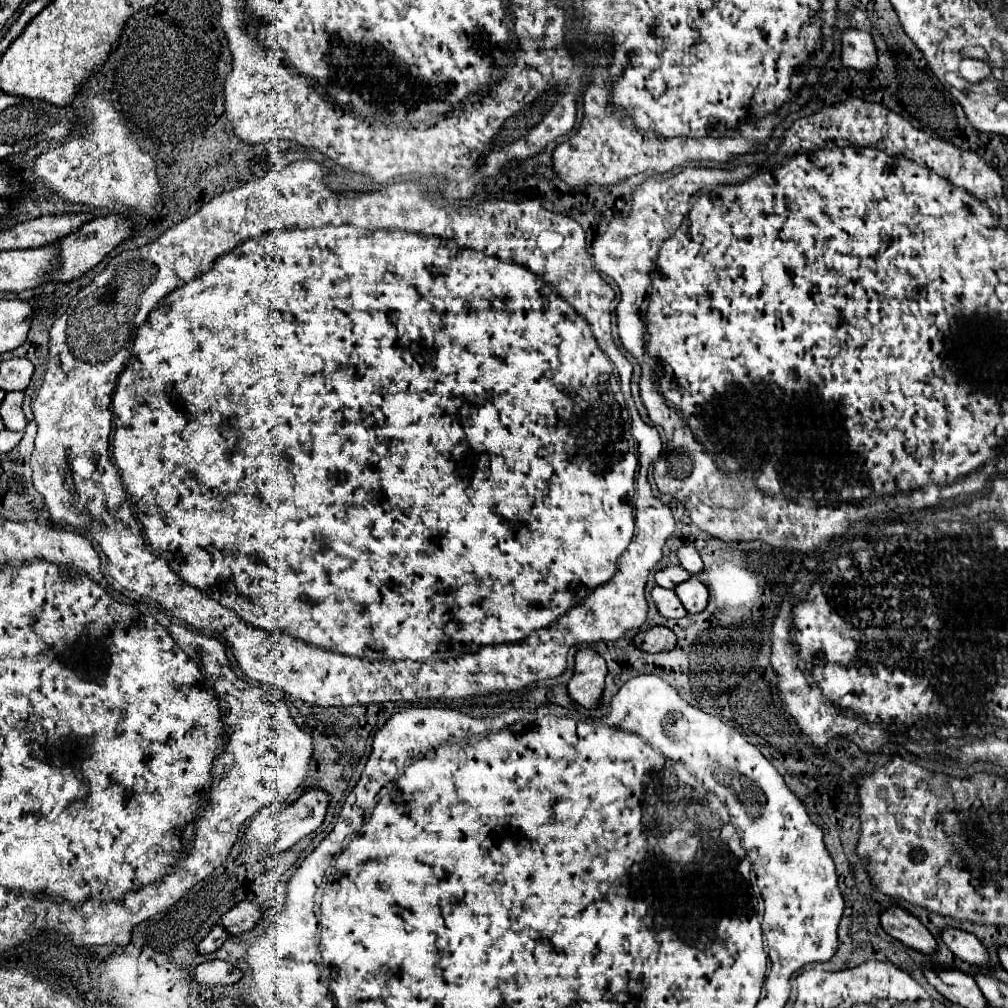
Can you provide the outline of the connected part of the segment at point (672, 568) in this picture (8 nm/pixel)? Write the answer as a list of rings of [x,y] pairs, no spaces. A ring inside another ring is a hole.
[[[668,565],[666,569],[656,573],[656,585],[666,587],[666,589],[674,589],[676,585],[680,585],[682,581],[688,581],[690,573],[684,571],[680,565]]]

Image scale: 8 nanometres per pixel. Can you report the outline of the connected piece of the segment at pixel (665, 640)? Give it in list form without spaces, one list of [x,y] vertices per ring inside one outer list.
[[[652,627],[648,631],[640,631],[634,637],[634,645],[648,653],[670,651],[672,647],[676,647],[676,635],[668,627]]]

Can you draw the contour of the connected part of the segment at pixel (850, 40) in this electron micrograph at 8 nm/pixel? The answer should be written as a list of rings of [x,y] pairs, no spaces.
[[[846,29],[842,33],[842,65],[856,71],[874,71],[878,63],[878,49],[866,31]]]

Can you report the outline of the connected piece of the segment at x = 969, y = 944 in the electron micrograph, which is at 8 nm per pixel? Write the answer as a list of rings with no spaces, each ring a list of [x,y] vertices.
[[[946,927],[940,931],[940,937],[948,945],[948,949],[960,959],[978,967],[988,965],[988,951],[972,933],[956,929],[956,927]]]

